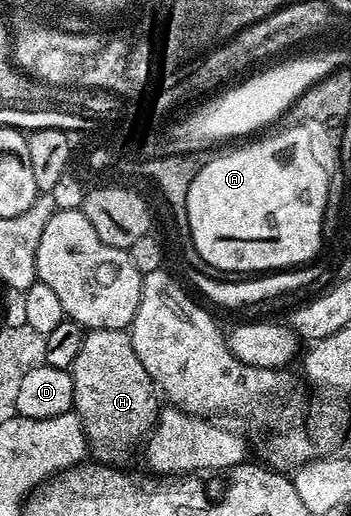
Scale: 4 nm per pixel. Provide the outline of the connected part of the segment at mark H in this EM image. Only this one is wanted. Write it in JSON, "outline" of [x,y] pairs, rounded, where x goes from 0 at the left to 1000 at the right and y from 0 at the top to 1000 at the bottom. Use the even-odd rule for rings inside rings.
{"outline":[[[262,638],[236,651],[225,686],[197,711],[211,744],[211,791],[234,816],[234,831],[245,837],[245,860],[291,897],[348,897],[370,878],[382,860],[402,857],[439,829],[439,818],[456,798],[453,764],[442,740],[430,738],[410,703],[399,703],[399,688],[387,688],[387,672],[376,672],[376,657],[359,638]]]}

